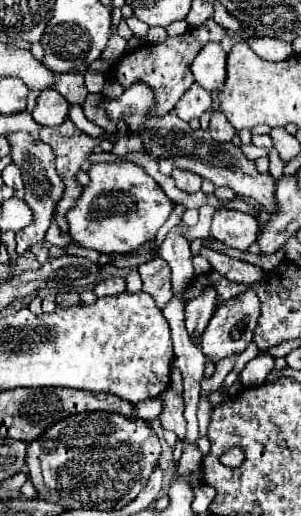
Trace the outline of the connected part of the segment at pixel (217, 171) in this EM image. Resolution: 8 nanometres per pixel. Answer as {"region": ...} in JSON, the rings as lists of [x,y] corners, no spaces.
{"region":[[[134,83],[130,89],[126,89],[122,93],[120,99],[104,99],[104,103],[102,103],[102,107],[108,111],[110,119],[112,117],[116,121],[124,119],[128,123],[128,131],[142,137],[144,147],[150,155],[166,157],[174,163],[174,167],[198,173],[200,177],[212,181],[216,187],[230,187],[236,195],[254,199],[262,209],[276,207],[276,199],[274,199],[276,179],[272,177],[272,173],[260,173],[256,169],[254,161],[242,153],[238,143],[236,145],[232,141],[218,143],[210,137],[208,131],[190,129],[190,125],[186,121],[182,121],[174,111],[170,111],[164,117],[148,117],[148,111],[152,105],[154,105],[154,95],[146,83]]]}

